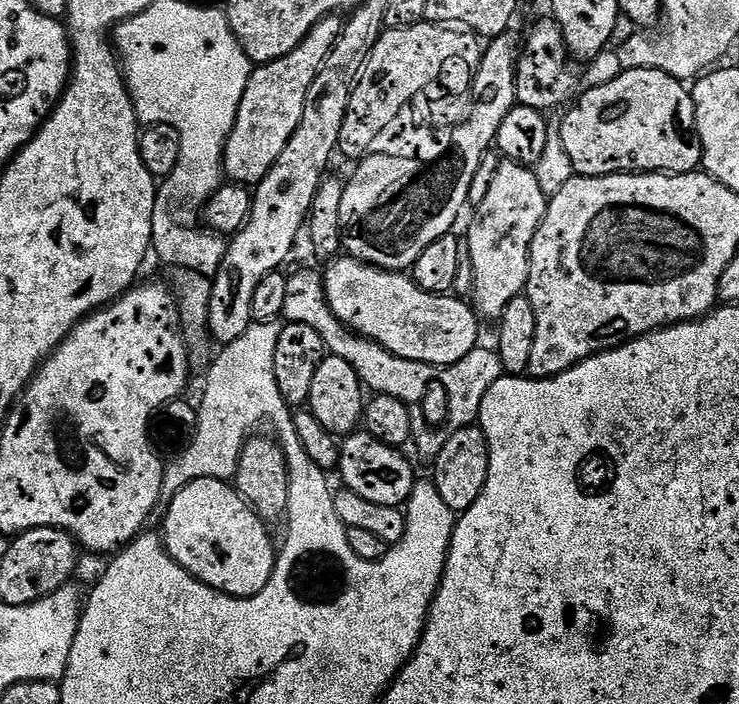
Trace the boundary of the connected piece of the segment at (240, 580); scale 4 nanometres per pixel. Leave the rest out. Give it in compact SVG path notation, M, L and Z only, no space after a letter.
M189 479L168 504L162 539L165 550L191 576L228 596L258 595L272 581L276 569L277 545L272 545L269 525L241 498L227 480Z

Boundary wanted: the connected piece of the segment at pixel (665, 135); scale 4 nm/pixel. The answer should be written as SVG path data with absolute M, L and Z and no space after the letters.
M653 68L630 70L629 72L625 71L618 78L614 78L614 82L606 82L606 86L589 88L583 94L585 96L582 97L580 101L577 99L575 103L567 109L569 112L566 113L565 116L562 116L560 120L562 146L566 146L566 154L570 154L570 162L574 166L576 175L613 176L619 172L671 172L675 174L678 172L694 172L701 167L702 153L700 151L700 139L696 133L696 115L694 114L692 93L681 81L675 80L670 74L666 74L662 70L654 70Z

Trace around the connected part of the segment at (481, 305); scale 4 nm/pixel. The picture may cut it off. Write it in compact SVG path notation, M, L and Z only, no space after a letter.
M504 160L490 181L490 190L482 206L471 213L472 225L466 233L473 264L470 296L477 313L485 321L499 321L502 310L527 289L530 245L546 214L548 202L549 197L542 194L542 186L538 186L538 178L531 167Z

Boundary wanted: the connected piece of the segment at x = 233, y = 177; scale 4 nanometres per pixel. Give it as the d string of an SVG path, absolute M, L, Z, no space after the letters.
M340 14L322 18L318 26L314 26L310 34L306 34L306 38L302 38L302 42L298 42L298 46L290 50L290 54L269 64L253 67L252 76L238 106L236 121L224 147L224 176L231 183L255 186L262 182L262 178L266 178L266 174L270 174L270 166L278 162L278 154L286 150L286 142L290 142L290 134L294 134L294 130L298 130L298 122L302 122L302 110L306 110L308 88L314 86L314 78L318 78L318 70L322 70L326 58L330 58L330 50L334 50L334 42L338 42L345 23L345 17Z

